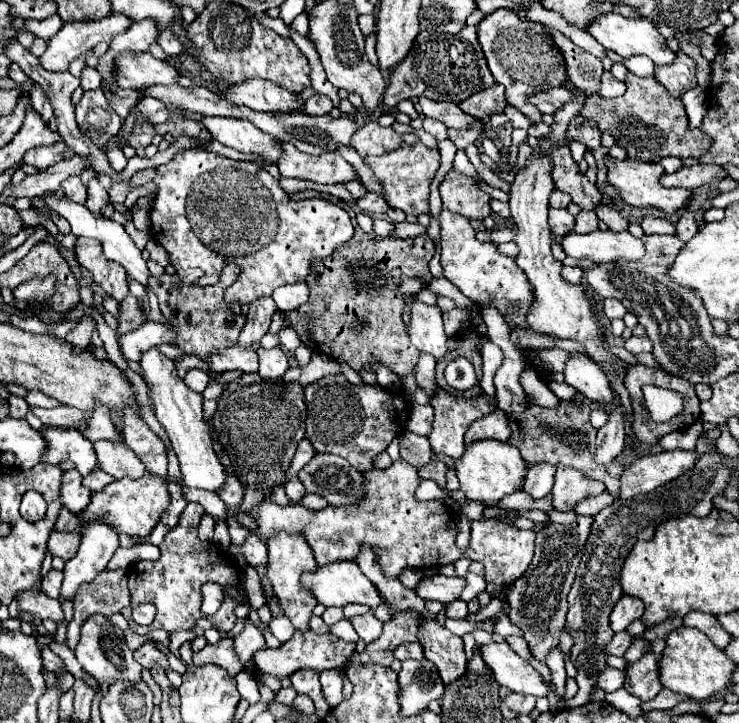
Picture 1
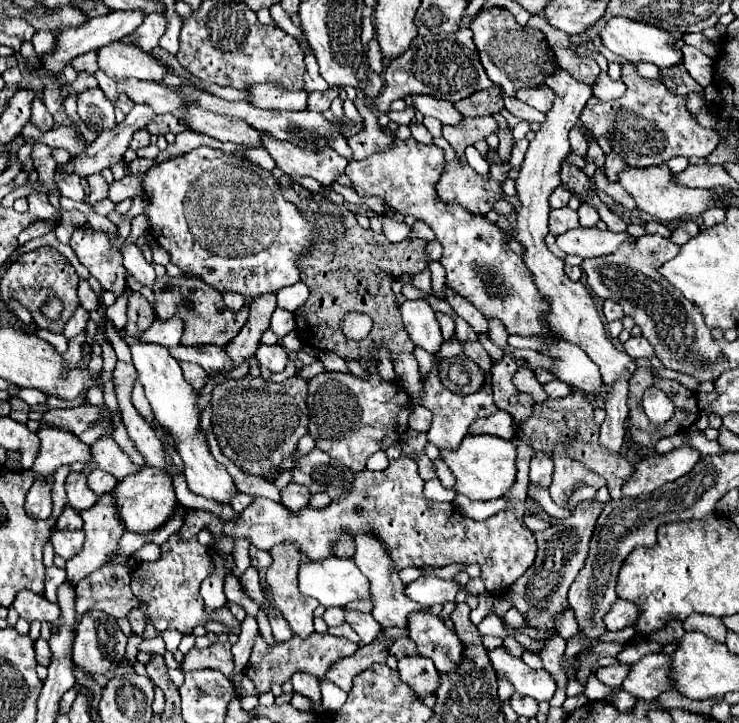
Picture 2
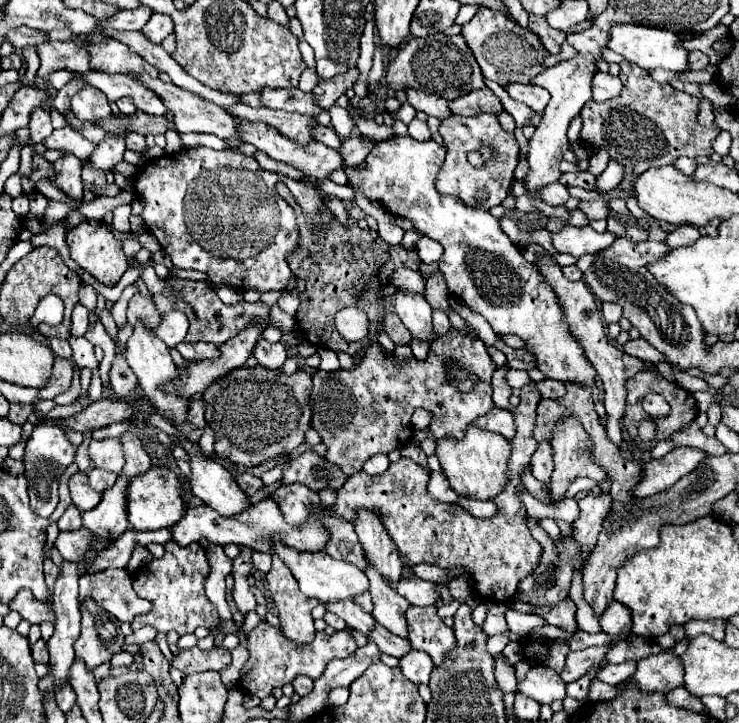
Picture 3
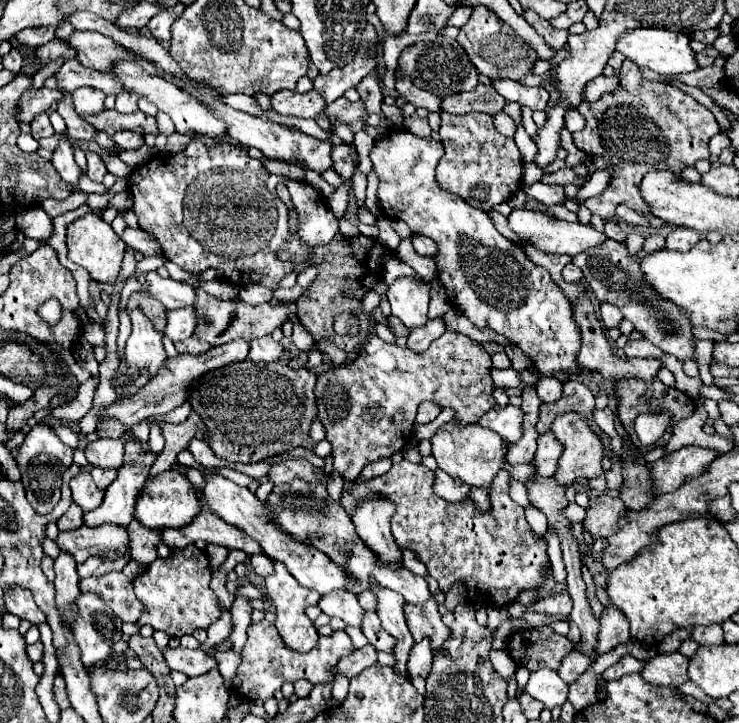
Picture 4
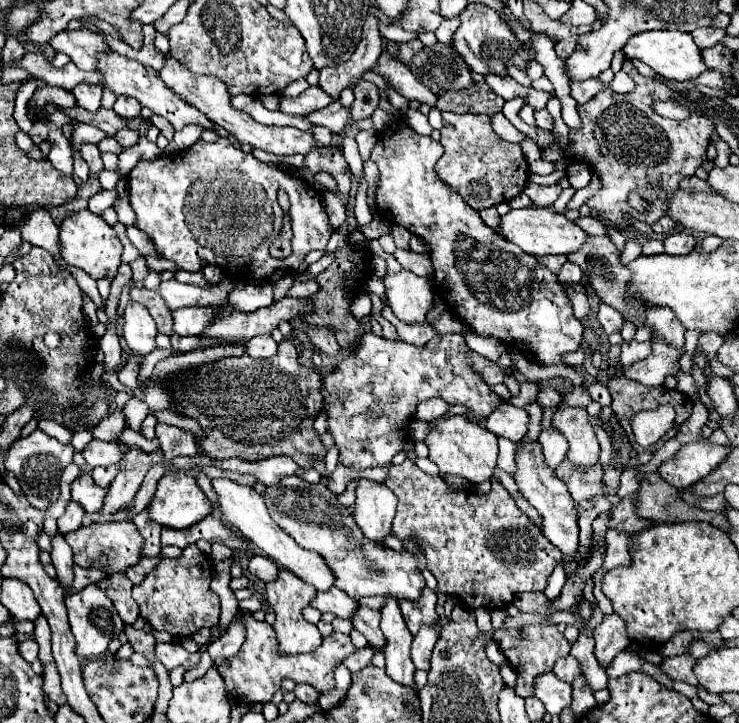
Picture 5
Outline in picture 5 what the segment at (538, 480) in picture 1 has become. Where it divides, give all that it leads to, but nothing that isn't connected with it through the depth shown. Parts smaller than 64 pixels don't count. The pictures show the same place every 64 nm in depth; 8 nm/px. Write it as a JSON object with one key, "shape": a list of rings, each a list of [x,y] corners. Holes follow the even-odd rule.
{"shape":[[[546,428],[542,430],[542,434],[538,436],[540,444],[542,444],[542,452],[546,458],[546,464],[556,470],[556,466],[566,458],[568,452],[568,440],[556,430],[556,428]]]}

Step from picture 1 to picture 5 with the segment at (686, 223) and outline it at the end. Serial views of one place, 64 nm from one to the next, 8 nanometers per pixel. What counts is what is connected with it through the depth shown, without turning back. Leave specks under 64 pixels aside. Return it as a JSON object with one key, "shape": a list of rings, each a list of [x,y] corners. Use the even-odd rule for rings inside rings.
{"shape":[[[672,232],[664,240],[664,252],[670,256],[686,256],[688,252],[694,250],[694,246],[696,246],[696,238],[684,232]]]}

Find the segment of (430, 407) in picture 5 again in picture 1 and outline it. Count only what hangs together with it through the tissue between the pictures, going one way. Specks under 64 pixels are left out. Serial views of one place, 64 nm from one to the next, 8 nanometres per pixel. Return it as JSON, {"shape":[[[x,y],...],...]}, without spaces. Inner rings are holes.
{"shape":[[[428,404],[426,406],[414,406],[406,426],[408,426],[408,430],[412,430],[416,434],[428,436],[428,432],[432,430],[432,420],[434,420],[434,412]]]}

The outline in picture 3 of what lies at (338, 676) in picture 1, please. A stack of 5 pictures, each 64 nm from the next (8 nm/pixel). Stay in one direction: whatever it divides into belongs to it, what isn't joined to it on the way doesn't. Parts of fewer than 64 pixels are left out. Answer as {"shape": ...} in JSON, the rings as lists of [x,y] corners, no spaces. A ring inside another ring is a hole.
{"shape":[[[338,686],[338,688],[334,688],[332,692],[330,692],[330,700],[328,700],[328,706],[342,706],[344,702],[348,700],[348,688],[342,688],[342,686]]]}

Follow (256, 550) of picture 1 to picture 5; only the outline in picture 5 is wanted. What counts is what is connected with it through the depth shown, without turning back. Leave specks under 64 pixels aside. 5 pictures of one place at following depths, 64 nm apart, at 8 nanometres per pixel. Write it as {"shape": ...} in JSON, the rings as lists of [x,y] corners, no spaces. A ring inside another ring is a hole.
{"shape":[[[252,556],[248,562],[248,572],[262,582],[272,582],[278,578],[278,566],[274,560],[268,560],[266,556]]]}

